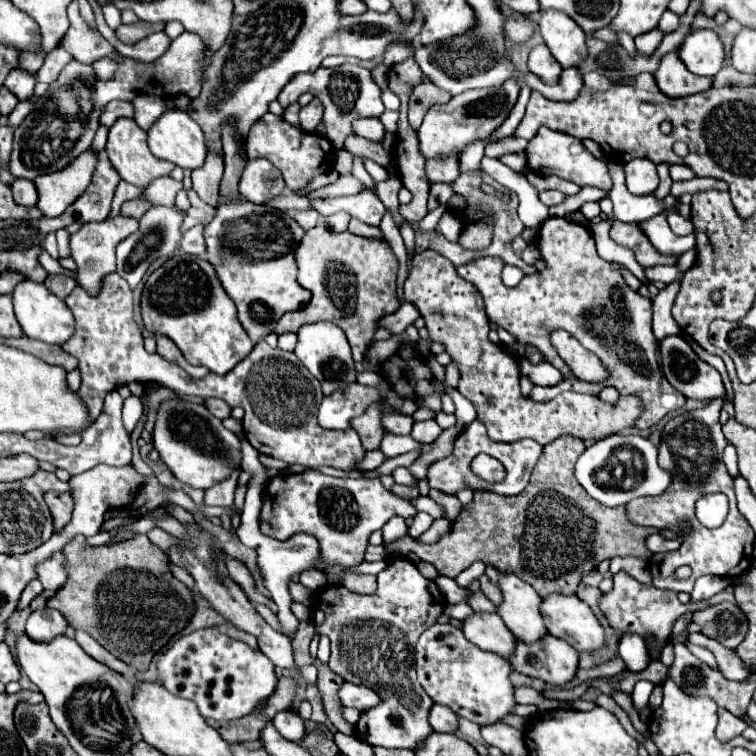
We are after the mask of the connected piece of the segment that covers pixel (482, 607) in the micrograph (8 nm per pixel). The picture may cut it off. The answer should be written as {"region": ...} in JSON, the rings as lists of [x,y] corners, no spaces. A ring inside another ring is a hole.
{"region":[[[476,591],[476,593],[470,593],[470,599],[468,599],[468,605],[476,611],[476,613],[496,613],[498,609],[494,609],[494,605],[486,599],[486,595],[482,591]]]}

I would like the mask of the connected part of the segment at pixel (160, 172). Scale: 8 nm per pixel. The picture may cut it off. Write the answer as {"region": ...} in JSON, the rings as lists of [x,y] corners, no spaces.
{"region":[[[118,119],[118,121],[110,127],[108,143],[106,143],[108,159],[110,159],[110,163],[114,165],[116,173],[120,175],[120,179],[124,179],[126,183],[132,183],[132,185],[136,185],[136,187],[142,187],[142,189],[146,189],[154,179],[164,177],[164,175],[170,175],[172,169],[176,167],[176,165],[170,163],[170,161],[156,159],[156,157],[150,153],[150,149],[148,149],[146,137],[148,137],[148,133],[146,133],[144,129],[140,129],[134,119]]]}

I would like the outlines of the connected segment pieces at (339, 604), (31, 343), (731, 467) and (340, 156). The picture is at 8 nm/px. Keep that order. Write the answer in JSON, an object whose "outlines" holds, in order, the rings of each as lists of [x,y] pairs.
{"outlines":[[[[398,555],[390,557],[384,573],[378,573],[378,589],[372,595],[358,595],[358,593],[346,591],[344,587],[338,589],[338,585],[326,585],[324,589],[316,591],[314,607],[326,613],[326,619],[318,627],[318,633],[328,635],[332,641],[332,655],[330,655],[328,667],[340,677],[344,677],[344,681],[372,687],[374,691],[382,695],[382,705],[364,711],[360,721],[356,723],[356,737],[360,737],[368,745],[384,747],[384,749],[412,749],[414,751],[418,749],[418,745],[422,745],[422,741],[426,741],[430,733],[434,733],[428,721],[430,705],[434,705],[434,701],[430,701],[428,693],[422,689],[422,685],[416,679],[416,669],[412,669],[414,655],[406,655],[406,653],[410,653],[408,649],[414,649],[418,637],[430,625],[436,623],[436,619],[444,611],[444,605],[446,605],[444,597],[440,595],[436,583],[422,577],[410,559],[398,557]]],[[[18,337],[18,339],[4,339],[4,345],[8,347],[16,347],[20,351],[28,351],[30,355],[46,361],[46,363],[54,363],[54,365],[60,365],[64,367],[66,371],[72,371],[76,369],[76,357],[70,357],[70,353],[66,353],[62,347],[58,345],[48,345],[48,343],[42,343],[42,341],[36,341],[36,339],[30,339],[30,337]]],[[[732,444],[727,445],[727,447],[724,449],[722,461],[724,461],[730,475],[732,475],[734,478],[739,475],[737,453],[735,447]]],[[[338,149],[336,151],[336,165],[334,165],[334,169],[340,175],[352,175],[352,159],[354,159],[352,153],[348,153],[346,149]]]]}

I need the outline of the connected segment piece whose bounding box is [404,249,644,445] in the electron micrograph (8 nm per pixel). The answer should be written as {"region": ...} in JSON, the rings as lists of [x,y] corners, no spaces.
{"region":[[[424,249],[420,253],[414,255],[412,261],[412,271],[408,275],[408,279],[404,281],[404,301],[412,303],[412,305],[420,305],[420,315],[426,321],[426,329],[430,333],[432,341],[442,341],[446,345],[446,353],[450,353],[450,357],[458,363],[460,367],[460,383],[458,383],[458,391],[470,399],[478,411],[478,421],[482,421],[486,425],[488,437],[494,441],[504,441],[504,443],[512,443],[518,439],[534,439],[540,445],[548,445],[554,439],[562,437],[562,435],[574,435],[582,441],[586,439],[602,439],[614,433],[620,433],[622,429],[634,427],[634,423],[638,421],[638,417],[642,415],[642,399],[638,395],[620,395],[616,403],[606,403],[600,397],[594,395],[582,395],[582,393],[562,393],[560,397],[556,397],[554,401],[532,401],[530,397],[524,397],[520,393],[520,377],[518,377],[518,355],[514,355],[508,347],[504,347],[502,343],[492,343],[488,339],[488,317],[486,311],[478,305],[478,295],[476,295],[476,287],[470,285],[468,281],[464,281],[462,277],[456,275],[452,263],[442,257],[440,253],[432,251],[432,249]]]}

